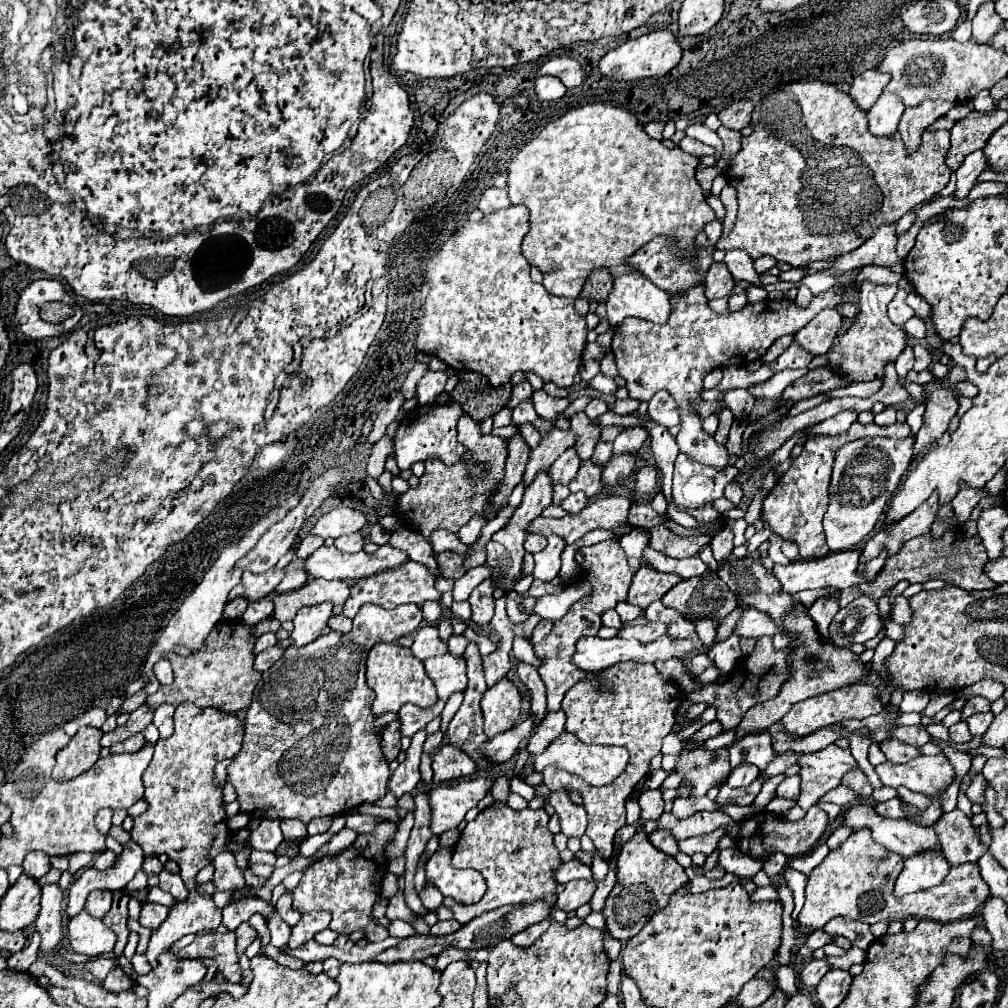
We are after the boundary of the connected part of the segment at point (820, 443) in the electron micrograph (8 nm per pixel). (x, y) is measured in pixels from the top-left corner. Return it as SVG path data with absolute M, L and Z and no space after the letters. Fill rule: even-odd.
M854 422L847 432L839 436L813 436L803 444L803 452L793 460L791 468L777 480L775 488L765 496L763 500L763 512L767 522L771 524L771 530L777 532L781 538L791 540L799 546L801 558L823 558L827 556L829 548L825 544L823 534L823 514L829 504L829 480L831 480L831 466L833 458L839 448L843 448L847 442L866 437L909 438L913 432L909 424L895 422L889 426L877 426L875 423L861 424Z

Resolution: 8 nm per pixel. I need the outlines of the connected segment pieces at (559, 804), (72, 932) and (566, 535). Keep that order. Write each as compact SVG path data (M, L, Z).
M553 792L549 796L549 804L553 804L555 812L561 818L561 832L565 836L575 836L581 838L587 828L587 812L583 810L581 804L571 802L569 794L565 792Z
M85 910L67 924L67 938L71 950L85 956L109 954L117 942L115 932L99 918L91 918Z
M605 496L597 498L589 506L585 506L579 514L567 514L565 518L543 518L533 520L529 532L543 536L559 536L567 544L577 542L583 534L591 530L615 530L617 526L627 522L633 500L625 496Z

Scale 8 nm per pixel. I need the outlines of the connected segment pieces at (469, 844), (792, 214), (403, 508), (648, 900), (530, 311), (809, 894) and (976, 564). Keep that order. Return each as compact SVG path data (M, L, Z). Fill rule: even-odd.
M495 802L481 810L479 816L465 826L453 848L451 862L455 868L475 868L483 872L483 878L487 880L487 894L473 906L461 906L451 898L445 898L443 906L453 912L453 918L465 924L475 918L479 910L493 910L503 904L527 904L537 900L551 902L551 906L555 904L555 890L559 886L555 880L555 868L561 866L563 860L553 844L553 834L549 832L547 822L549 814L545 808L533 810L527 806L523 810L513 810L507 802Z
M809 80L791 82L765 96L755 106L753 118L753 134L741 140L741 150L727 172L727 182L737 190L739 212L731 234L715 244L715 248L721 250L739 248L747 250L753 260L771 256L791 266L807 266L809 262L841 256L861 246L877 228L899 222L899 218L917 204L937 196L949 182L949 166L945 164L949 150L947 130L925 130L921 146L915 154L907 156L899 134L895 138L873 136L867 128L867 114L835 84ZM823 150L851 150L851 154L871 170L871 182L875 182L875 190L879 190L879 206L875 206L867 218L859 218L851 230L843 230L843 234L811 234L811 226L803 222L803 206L799 206L807 162L811 162L815 154L823 154Z
M463 416L457 424L459 442L467 444L468 453L461 462L445 466L439 458L425 460L425 474L417 488L409 488L397 498L397 518L407 522L413 530L429 538L429 532L435 528L447 528L457 532L463 524L469 522L473 514L483 514L487 508L487 498L495 490L497 482L503 478L503 466L507 458L507 446L503 438L493 434L481 434L479 424Z
M641 830L629 842L623 844L617 866L617 884L605 900L603 916L607 922L607 932L625 944L629 938L639 934L639 930L643 930L647 918L651 918L655 910L661 910L669 904L671 894L679 890L689 878L685 874L685 868L677 864L673 856L667 856L653 848L647 840L647 834L643 834Z
M509 206L505 210L497 210L489 216L483 216L479 222L465 222L459 230L451 230L451 226L447 226L443 232L439 234L453 234L443 246L441 246L441 252L437 256L433 256L431 260L423 262L421 264L421 274L425 278L425 282L431 286L427 298L425 298L425 304L423 304L423 318L421 318L421 326L419 326L419 334L417 334L417 350L421 352L427 352L431 356L437 356L439 360L443 360L445 364L449 364L451 368L455 370L473 370L473 372L479 372L483 376L489 378L489 384L491 386L503 386L511 380L511 376L515 372L535 372L543 382L553 382L557 388L571 388L573 386L573 378L577 374L577 368L581 364L581 352L587 344L587 326L585 326L585 318L579 316L573 308L573 302L575 298L565 298L565 296L553 296L545 290L543 284L537 284L531 280L529 276L529 262L527 258L523 258L521 254L521 240L523 236L527 234L529 230L529 210L527 206Z
M869 830L853 832L847 842L829 856L809 874L805 890L805 906L799 912L799 924L807 928L823 928L835 916L847 916L851 920L861 920L867 924L875 922L893 922L905 920L909 916L929 918L937 922L953 922L967 916L973 916L983 902L989 898L989 886L979 874L975 862L965 862L963 866L951 866L947 878L941 886L907 894L903 898L893 896L893 882L904 866L904 859L899 854L889 852L887 848L873 842Z
M949 530L941 540L931 540L931 534L923 534L923 536L907 540L901 546L899 554L895 554L895 558L887 558L883 570L875 576L875 582L863 582L863 584L841 590L840 607L845 607L859 594L869 594L875 600L879 600L885 590L893 588L893 584L897 584L901 580L909 580L911 584L915 584L915 582L927 582L927 580L933 580L933 578L943 578L949 584L957 584L965 590L991 590L991 588L995 588L995 582L989 580L981 572L981 566L985 562L987 562L987 552L981 546L979 536L967 540L963 532Z

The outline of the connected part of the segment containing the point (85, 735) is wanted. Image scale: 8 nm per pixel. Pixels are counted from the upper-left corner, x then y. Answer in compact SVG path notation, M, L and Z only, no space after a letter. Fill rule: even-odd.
M89 726L79 728L79 732L71 738L71 742L57 752L57 762L55 762L55 768L53 768L53 778L55 780L71 780L71 778L87 772L97 762L97 758L99 758L99 752L101 752L99 740L101 740L101 736L103 736L103 732L97 730L97 728L89 728Z

